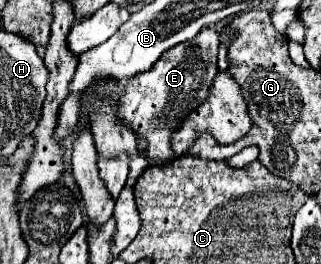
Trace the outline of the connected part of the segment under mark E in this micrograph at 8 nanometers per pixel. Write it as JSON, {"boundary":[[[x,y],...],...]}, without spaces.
{"boundary":[[[203,28],[191,42],[183,42],[171,50],[165,50],[151,70],[141,72],[129,80],[125,94],[119,100],[119,118],[127,120],[135,134],[147,136],[147,158],[151,158],[153,164],[163,164],[175,156],[169,146],[171,130],[175,130],[175,126],[179,126],[179,122],[195,106],[199,106],[203,98],[207,98],[211,80],[215,80],[215,74],[219,72],[217,46],[219,34],[213,28]]]}

